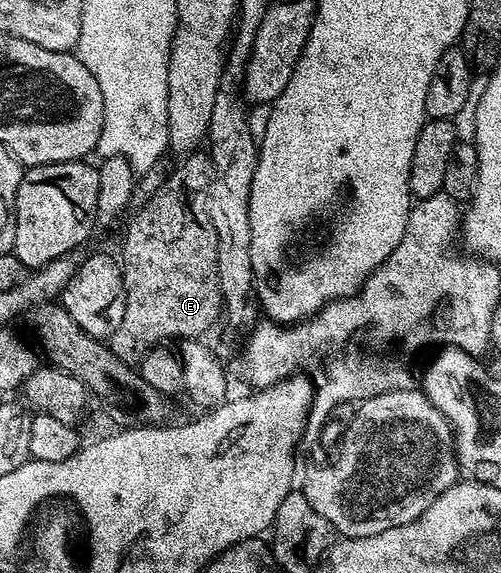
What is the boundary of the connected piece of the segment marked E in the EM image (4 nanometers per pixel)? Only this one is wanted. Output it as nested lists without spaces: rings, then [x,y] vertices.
[[[175,172],[170,175],[169,181],[166,183],[165,188],[160,188],[155,191],[154,194],[150,195],[146,199],[147,203],[144,204],[143,207],[140,208],[139,211],[135,214],[135,219],[132,220],[131,223],[127,226],[127,235],[123,238],[123,258],[121,257],[121,265],[123,267],[123,283],[125,284],[125,292],[127,295],[125,296],[125,316],[121,319],[121,325],[118,326],[117,332],[113,332],[109,339],[109,345],[111,347],[111,351],[115,353],[121,360],[125,360],[126,362],[130,362],[132,364],[138,364],[143,361],[145,355],[147,355],[154,346],[160,345],[164,340],[171,340],[167,338],[179,338],[178,340],[195,340],[200,336],[199,334],[203,334],[207,329],[210,328],[211,325],[214,324],[215,321],[220,321],[221,315],[223,314],[223,297],[221,296],[221,288],[219,287],[219,277],[217,276],[217,232],[215,231],[215,226],[211,223],[211,210],[209,209],[208,203],[205,200],[197,200],[197,202],[193,202],[195,206],[189,206],[189,198],[191,198],[191,192],[193,190],[189,190],[189,186],[187,186],[187,182],[183,180],[182,176],[179,173]]]

